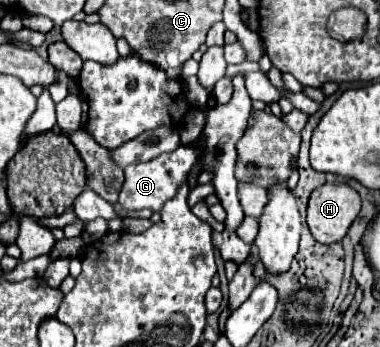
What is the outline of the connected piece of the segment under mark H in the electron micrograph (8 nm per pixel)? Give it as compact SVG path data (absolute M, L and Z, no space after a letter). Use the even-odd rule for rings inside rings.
M341 183L337 187L321 185L309 197L307 225L315 241L331 245L341 241L355 217L359 215L361 199L355 189Z

